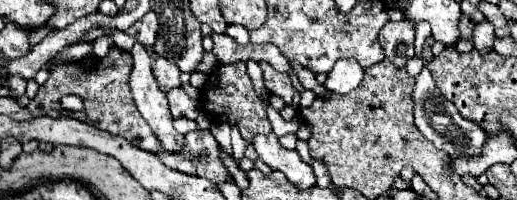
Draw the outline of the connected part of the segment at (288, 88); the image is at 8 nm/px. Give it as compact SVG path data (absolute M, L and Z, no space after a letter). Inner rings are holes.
M264 61L260 63L260 67L262 67L262 71L264 71L266 89L268 89L272 95L284 99L286 105L290 105L290 103L292 103L292 97L294 97L294 91L296 91L296 89L292 89L292 79L290 79L286 73L280 73L280 71L272 69L272 65L268 65L268 63L264 63Z

